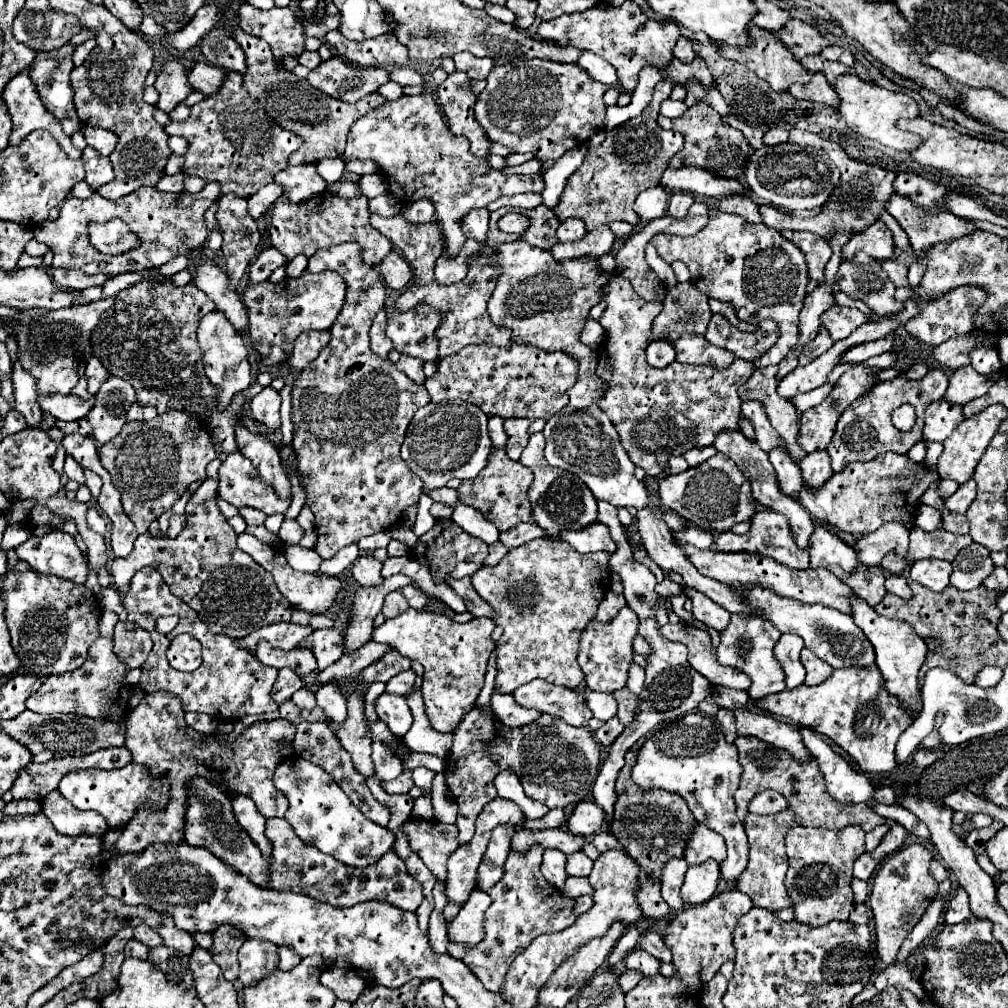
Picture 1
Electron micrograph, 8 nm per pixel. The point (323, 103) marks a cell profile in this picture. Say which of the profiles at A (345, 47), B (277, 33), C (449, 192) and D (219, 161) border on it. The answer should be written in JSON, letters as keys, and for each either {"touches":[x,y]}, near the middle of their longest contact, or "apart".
{"A":"apart","B":{"touches":[259,38]},"C":{"touches":[354,122]},"D":{"touches":[272,119]}}

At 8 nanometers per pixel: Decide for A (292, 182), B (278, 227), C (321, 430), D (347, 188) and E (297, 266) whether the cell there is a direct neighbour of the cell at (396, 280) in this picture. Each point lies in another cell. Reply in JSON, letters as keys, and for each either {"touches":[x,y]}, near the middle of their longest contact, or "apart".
{"A":"apart","B":{"touches":[383,258]},"C":{"touches":[381,277]},"D":"apart","E":"apart"}

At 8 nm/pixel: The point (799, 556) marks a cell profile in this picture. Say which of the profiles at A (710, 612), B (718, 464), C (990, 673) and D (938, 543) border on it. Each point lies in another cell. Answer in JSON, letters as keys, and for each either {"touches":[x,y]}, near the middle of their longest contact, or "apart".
{"A":"apart","B":{"touches":[755,515]},"C":"apart","D":"apart"}

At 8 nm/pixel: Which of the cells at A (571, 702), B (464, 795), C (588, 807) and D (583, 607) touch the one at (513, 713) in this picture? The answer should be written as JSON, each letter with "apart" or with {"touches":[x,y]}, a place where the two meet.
{"A":{"touches":[524,706]},"B":{"touches":[507,724]},"C":"apart","D":{"touches":[501,693]}}

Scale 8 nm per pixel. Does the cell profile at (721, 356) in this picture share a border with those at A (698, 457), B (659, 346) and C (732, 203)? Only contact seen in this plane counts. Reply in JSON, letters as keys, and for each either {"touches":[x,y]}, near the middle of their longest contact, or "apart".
{"A":"apart","B":{"touches":[674,350]},"C":"apart"}

